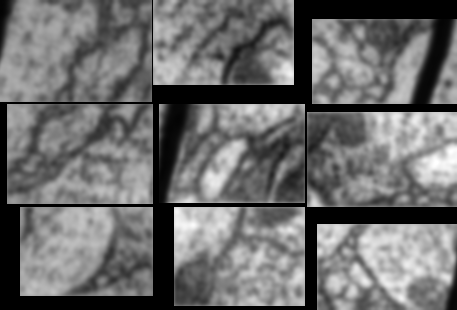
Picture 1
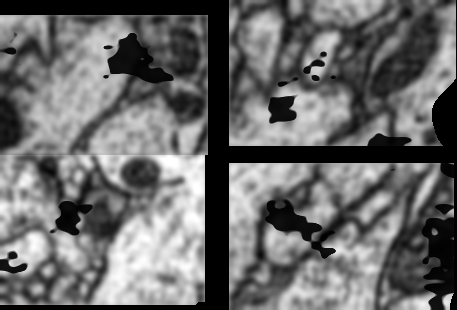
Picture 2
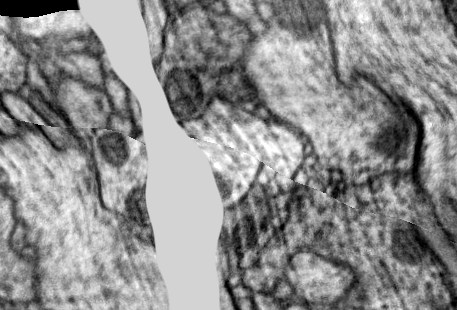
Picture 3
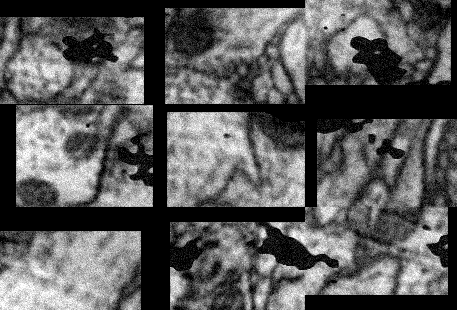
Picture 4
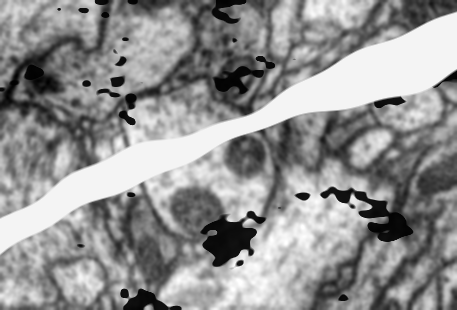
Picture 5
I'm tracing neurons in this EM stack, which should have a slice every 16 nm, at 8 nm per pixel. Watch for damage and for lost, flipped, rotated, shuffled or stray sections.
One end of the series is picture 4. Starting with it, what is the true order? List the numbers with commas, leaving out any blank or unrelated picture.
4, 2, 1, 3, 5

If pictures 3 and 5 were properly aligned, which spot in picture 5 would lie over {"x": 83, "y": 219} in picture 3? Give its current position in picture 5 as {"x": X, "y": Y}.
{"x": 281, "y": 246}

